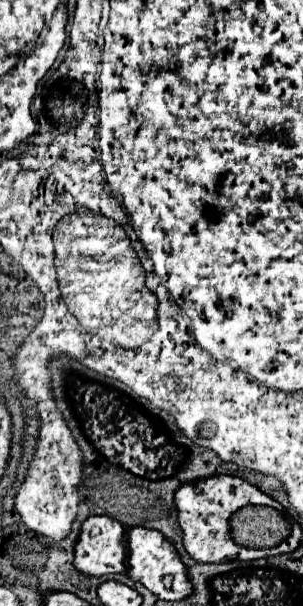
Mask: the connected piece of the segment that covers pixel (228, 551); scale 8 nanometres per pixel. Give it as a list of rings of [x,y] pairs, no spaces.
[[[215,475],[203,481],[197,481],[193,487],[181,487],[175,493],[175,503],[179,511],[179,525],[183,529],[183,541],[187,553],[199,563],[223,563],[239,557],[241,545],[231,537],[231,517],[245,505],[271,505],[275,509],[285,509],[277,505],[269,495],[259,491],[255,485],[247,483],[241,477]]]

